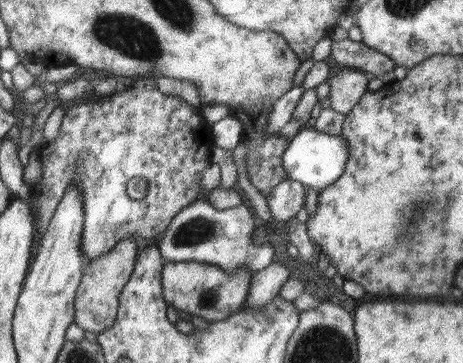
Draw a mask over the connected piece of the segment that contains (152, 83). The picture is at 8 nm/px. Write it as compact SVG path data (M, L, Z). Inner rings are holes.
M148 75L147 79L135 80L132 88L125 88L123 92L114 93L109 95L109 99L103 98L102 100L97 100L95 103L85 103L78 106L71 107L65 114L60 126L59 134L53 141L49 143L42 144L39 147L38 154L40 155L40 162L42 163L43 176L39 179L37 185L32 185L33 194L35 194L35 202L37 202L37 209L33 212L35 217L37 217L37 231L43 236L45 231L47 231L47 226L51 221L51 216L55 214L59 202L63 200L63 195L65 195L65 190L69 183L75 182L83 194L83 212L85 212L84 226L83 226L83 237L81 237L81 252L85 259L85 264L92 261L96 257L101 257L102 255L109 254L109 251L113 249L113 246L117 245L119 241L129 238L141 237L141 239L155 239L158 235L161 235L163 231L167 229L170 225L171 220L179 214L182 210L185 210L187 206L191 206L191 203L195 200L205 196L199 189L199 184L201 183L201 174L205 167L211 162L211 150L213 146L214 139L211 137L210 125L202 118L201 110L190 106L176 95L165 95L159 88L157 88L156 82L157 76ZM134 177L145 177L145 181L149 185L149 191L144 199L139 201L133 201L130 199L126 193L127 182Z

